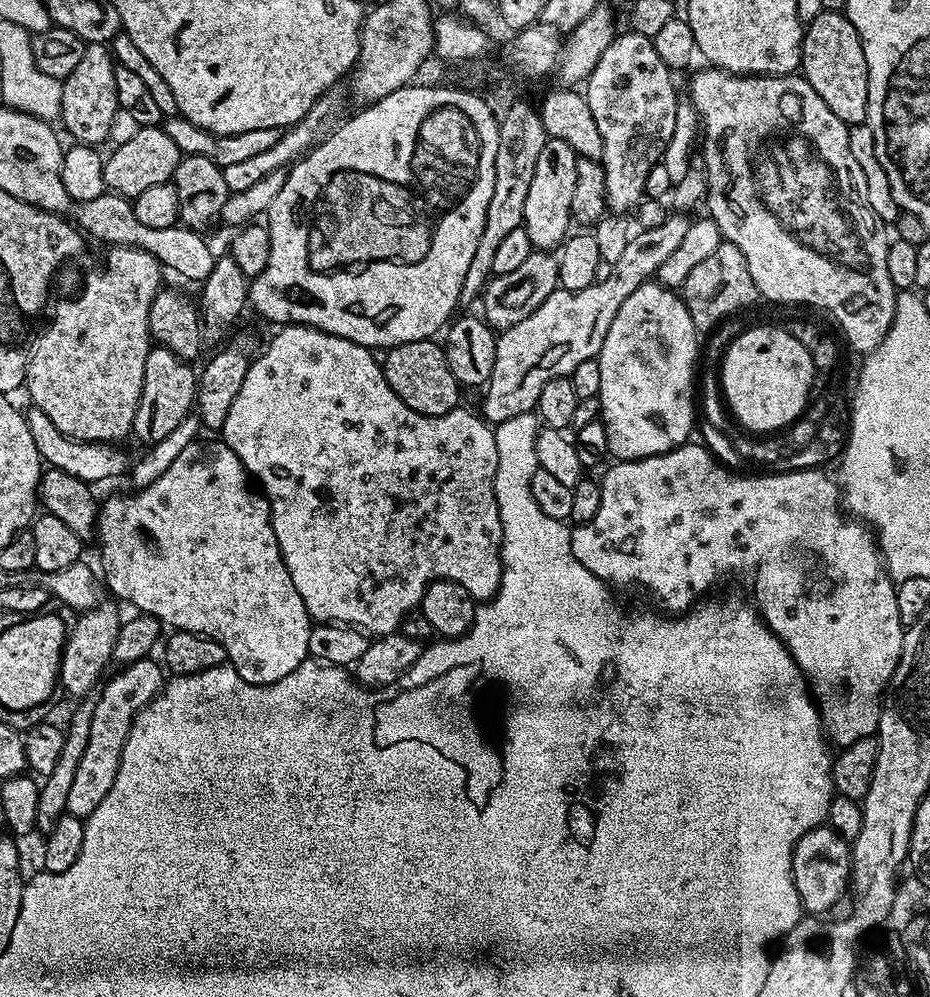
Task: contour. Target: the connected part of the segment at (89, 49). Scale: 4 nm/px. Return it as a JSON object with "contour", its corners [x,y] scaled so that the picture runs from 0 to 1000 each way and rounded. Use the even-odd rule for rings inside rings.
{"contour":[[[110,43],[94,44],[84,66],[69,78],[67,88],[66,112],[63,123],[78,137],[81,143],[108,146],[120,132],[125,116],[129,112],[127,89],[123,83],[126,63],[119,49]]]}

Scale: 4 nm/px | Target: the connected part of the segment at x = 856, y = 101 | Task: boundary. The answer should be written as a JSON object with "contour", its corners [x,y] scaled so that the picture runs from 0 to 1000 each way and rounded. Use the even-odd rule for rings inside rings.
{"contour":[[[882,12],[875,22],[871,22],[865,30],[865,41],[860,43],[860,68],[865,79],[875,86],[880,98],[892,106],[901,118],[910,125],[928,124],[933,119],[933,71],[931,70],[931,54],[927,54],[927,42],[923,38],[923,30],[912,21],[906,12]]]}

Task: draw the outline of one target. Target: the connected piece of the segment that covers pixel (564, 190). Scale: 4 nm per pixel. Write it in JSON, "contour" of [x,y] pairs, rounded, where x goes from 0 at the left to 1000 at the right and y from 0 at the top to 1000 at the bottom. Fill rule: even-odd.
{"contour":[[[589,138],[583,147],[583,154],[574,168],[574,179],[567,192],[562,229],[570,235],[570,243],[576,251],[598,251],[612,236],[611,225],[616,224],[615,200],[617,183],[622,179],[619,161],[622,157],[615,147],[603,140]]]}

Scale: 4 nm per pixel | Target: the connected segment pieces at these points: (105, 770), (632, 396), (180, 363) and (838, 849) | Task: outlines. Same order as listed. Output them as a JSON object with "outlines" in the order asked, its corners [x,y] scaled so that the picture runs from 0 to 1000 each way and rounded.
{"outlines":[[[[156,660],[143,666],[132,667],[129,675],[106,691],[108,698],[102,699],[101,724],[97,724],[97,740],[92,744],[92,756],[84,764],[84,773],[80,776],[80,785],[71,800],[72,817],[92,820],[105,812],[105,804],[118,796],[123,780],[127,780],[127,768],[131,764],[131,752],[140,736],[140,728],[151,711],[157,709],[170,697],[178,685],[178,674],[167,661]]],[[[698,283],[686,287],[669,311],[660,315],[656,331],[645,348],[645,368],[649,371],[645,388],[645,415],[643,420],[649,424],[654,456],[659,462],[689,461],[719,453],[741,444],[744,433],[744,416],[751,413],[749,406],[744,406],[744,380],[751,377],[751,354],[755,345],[738,311],[734,296],[730,292],[715,289],[709,283]]],[[[166,347],[157,359],[157,375],[153,379],[153,395],[148,403],[148,411],[142,420],[143,438],[162,447],[174,443],[178,435],[187,432],[187,427],[196,423],[208,412],[211,404],[211,386],[213,384],[212,370],[201,361],[191,359],[182,349]]],[[[894,828],[868,835],[852,854],[852,880],[858,893],[861,912],[869,917],[890,915],[903,902],[909,902],[916,882],[916,852]]]]}

